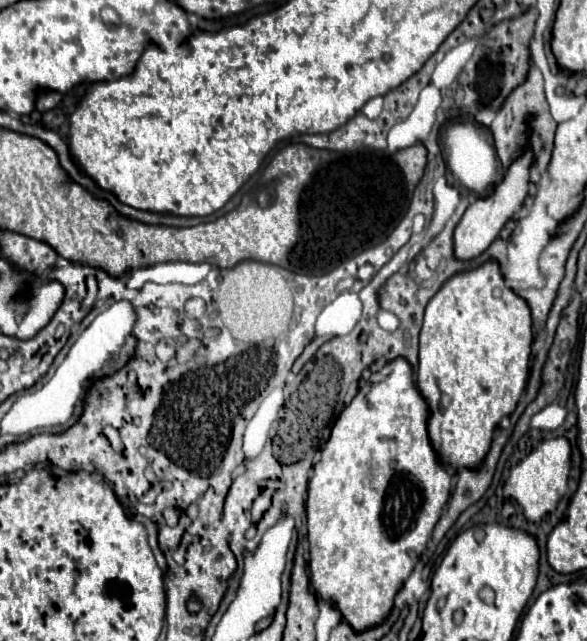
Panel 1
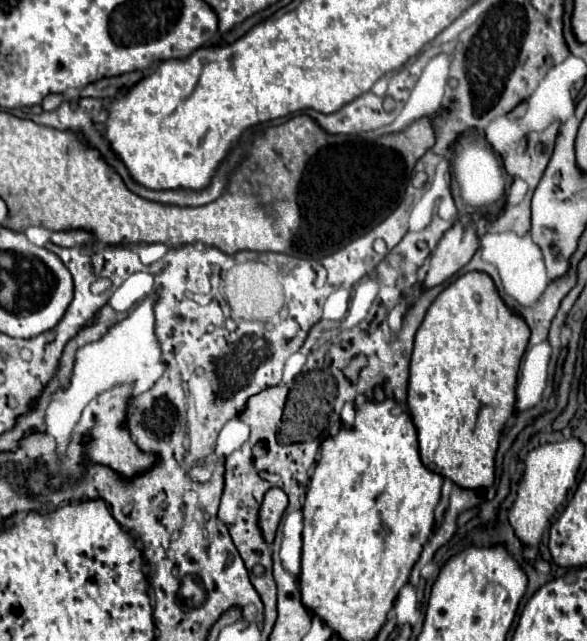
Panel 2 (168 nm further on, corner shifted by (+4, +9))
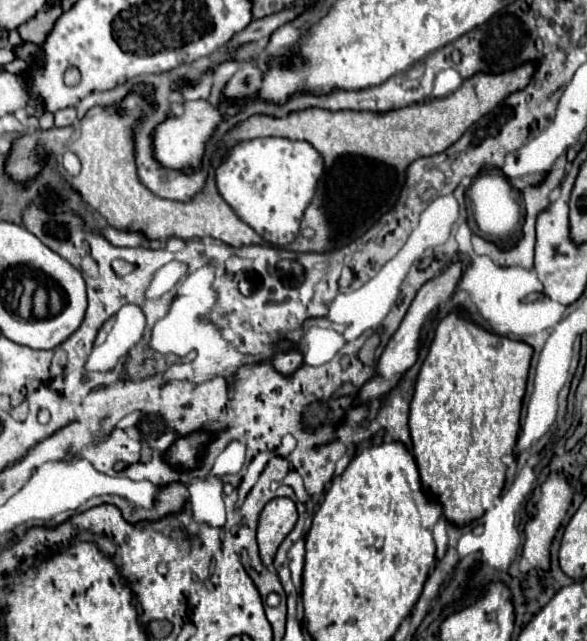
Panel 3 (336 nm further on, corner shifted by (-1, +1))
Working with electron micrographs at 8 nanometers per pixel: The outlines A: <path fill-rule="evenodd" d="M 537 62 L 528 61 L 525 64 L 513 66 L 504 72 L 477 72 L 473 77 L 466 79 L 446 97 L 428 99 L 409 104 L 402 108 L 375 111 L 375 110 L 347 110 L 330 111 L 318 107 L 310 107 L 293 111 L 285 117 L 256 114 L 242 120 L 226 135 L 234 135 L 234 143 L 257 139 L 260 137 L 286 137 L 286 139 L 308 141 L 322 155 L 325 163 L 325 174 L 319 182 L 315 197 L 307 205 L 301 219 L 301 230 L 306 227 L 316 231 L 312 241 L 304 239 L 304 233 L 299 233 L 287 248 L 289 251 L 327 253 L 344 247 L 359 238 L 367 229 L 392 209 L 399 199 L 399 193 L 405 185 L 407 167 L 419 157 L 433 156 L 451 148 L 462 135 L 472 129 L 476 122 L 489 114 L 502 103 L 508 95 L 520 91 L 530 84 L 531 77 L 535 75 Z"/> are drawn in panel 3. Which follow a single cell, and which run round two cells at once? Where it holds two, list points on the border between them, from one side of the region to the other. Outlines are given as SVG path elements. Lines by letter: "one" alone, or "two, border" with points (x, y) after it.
A: one

